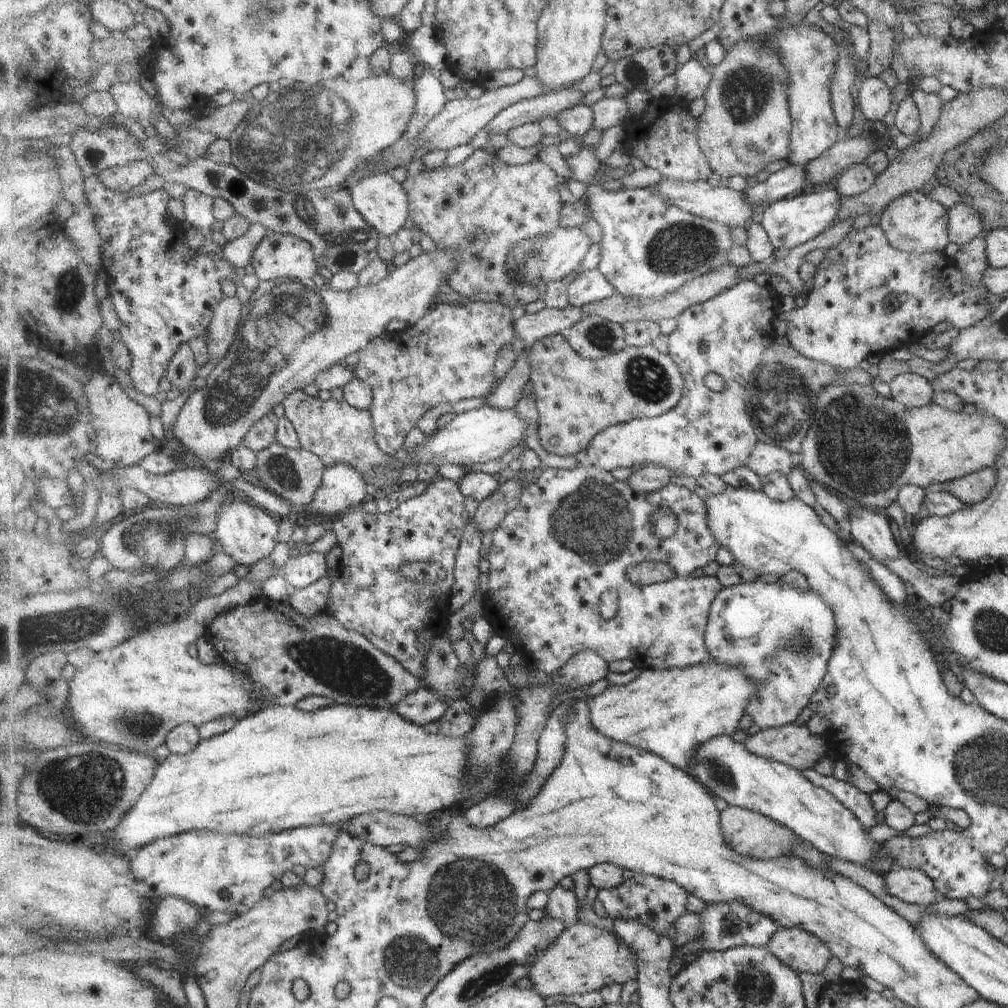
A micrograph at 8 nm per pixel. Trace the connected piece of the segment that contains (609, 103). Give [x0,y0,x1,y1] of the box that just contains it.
[592,96,629,135]

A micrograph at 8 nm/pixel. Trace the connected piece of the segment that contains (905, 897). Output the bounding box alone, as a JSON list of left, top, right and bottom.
[883,869,940,906]

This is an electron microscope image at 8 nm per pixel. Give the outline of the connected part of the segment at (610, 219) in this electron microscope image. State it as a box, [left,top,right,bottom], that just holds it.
[565,146,734,299]

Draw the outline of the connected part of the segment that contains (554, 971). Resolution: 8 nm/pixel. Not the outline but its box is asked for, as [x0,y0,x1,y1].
[525,923,639,999]

